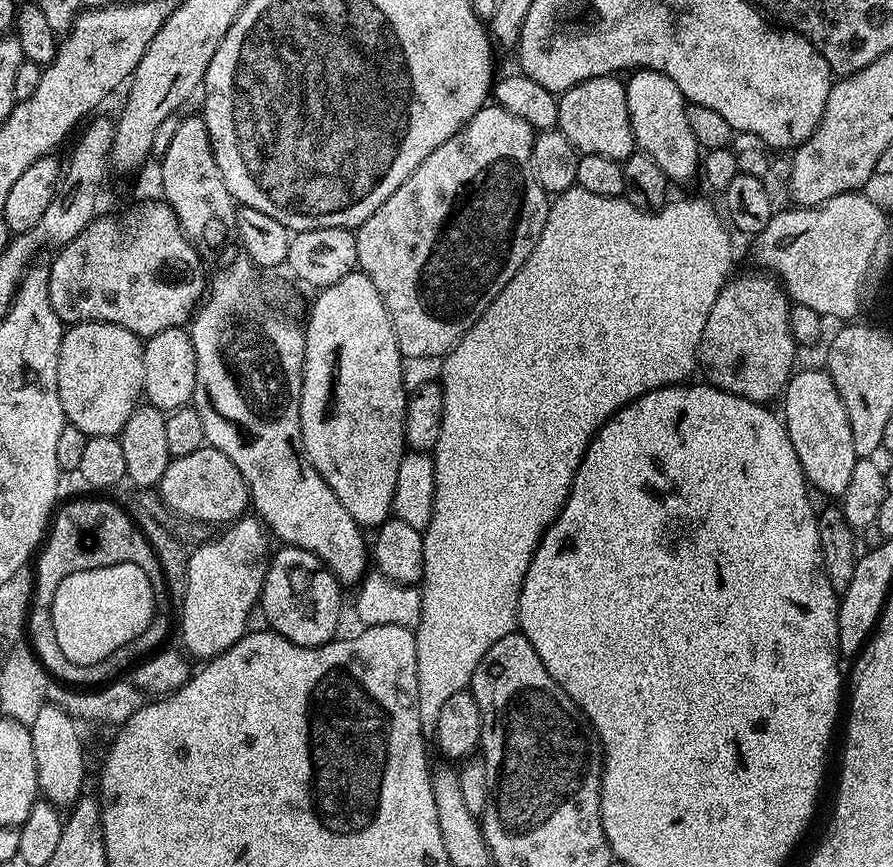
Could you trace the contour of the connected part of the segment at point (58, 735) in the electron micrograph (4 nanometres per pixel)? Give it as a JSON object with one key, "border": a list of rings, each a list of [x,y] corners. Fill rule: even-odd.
{"border":[[[45,702],[31,724],[34,762],[43,799],[57,806],[71,806],[80,799],[84,788],[84,744],[80,741],[77,721],[58,704]]]}

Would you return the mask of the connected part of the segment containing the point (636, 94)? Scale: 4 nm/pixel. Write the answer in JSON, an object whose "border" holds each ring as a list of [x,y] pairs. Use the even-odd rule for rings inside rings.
{"border":[[[649,68],[633,71],[627,77],[624,89],[637,149],[654,158],[654,162],[662,166],[662,174],[666,174],[669,181],[692,180],[695,176],[697,179],[702,168],[702,149],[690,131],[690,122],[686,118],[688,104],[682,90],[678,90],[678,86],[674,86],[666,74]]]}

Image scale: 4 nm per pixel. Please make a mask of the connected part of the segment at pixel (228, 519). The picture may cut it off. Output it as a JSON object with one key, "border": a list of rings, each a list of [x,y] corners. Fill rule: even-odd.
{"border":[[[205,446],[194,454],[174,456],[166,466],[158,485],[158,493],[164,504],[176,516],[197,520],[200,524],[227,526],[240,519],[250,508],[248,484],[242,478],[238,466],[226,458],[217,448]]]}

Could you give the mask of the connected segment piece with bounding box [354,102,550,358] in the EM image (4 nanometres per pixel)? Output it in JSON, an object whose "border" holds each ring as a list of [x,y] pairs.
{"border":[[[495,102],[479,108],[464,123],[464,127],[459,128],[449,140],[442,142],[442,146],[438,146],[438,150],[434,150],[434,154],[427,156],[422,162],[422,166],[418,166],[418,170],[414,170],[414,174],[410,174],[410,178],[406,178],[406,182],[402,182],[402,186],[398,186],[398,190],[394,190],[394,194],[390,194],[390,198],[386,198],[386,202],[382,202],[382,206],[378,206],[378,210],[374,210],[374,214],[370,214],[370,218],[366,218],[366,222],[362,222],[359,228],[355,229],[356,262],[359,271],[366,273],[370,282],[374,282],[374,290],[378,290],[378,294],[390,314],[401,357],[437,356],[440,358],[447,354],[468,333],[470,326],[474,326],[474,322],[478,322],[478,318],[482,318],[482,314],[490,306],[490,302],[494,302],[494,298],[498,298],[498,294],[504,289],[506,282],[510,282],[510,278],[514,278],[514,274],[518,274],[522,262],[526,262],[526,258],[530,258],[530,250],[534,250],[534,246],[546,226],[550,203],[549,193],[544,191],[531,166],[533,139],[534,130],[526,122],[522,122],[522,118],[518,118],[518,114],[510,114],[510,110],[500,107]]]}

